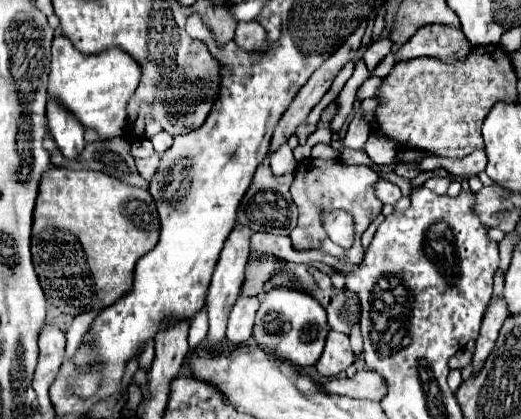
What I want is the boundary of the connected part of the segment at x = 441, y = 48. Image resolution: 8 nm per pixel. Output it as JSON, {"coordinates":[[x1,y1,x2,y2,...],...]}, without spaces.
{"coordinates":[[427,25,419,27,419,31,397,51,389,53,371,75,385,77,397,61,407,61,415,57,437,57,437,59,463,59,471,43,465,39,463,31,445,27,445,25]]}

